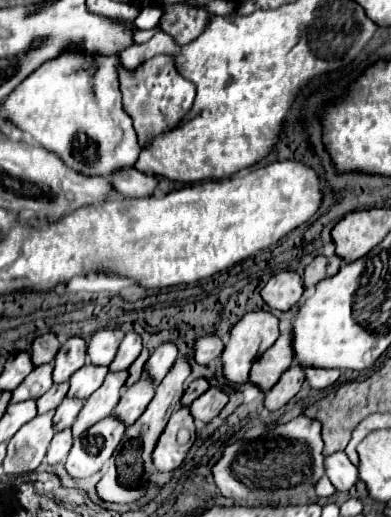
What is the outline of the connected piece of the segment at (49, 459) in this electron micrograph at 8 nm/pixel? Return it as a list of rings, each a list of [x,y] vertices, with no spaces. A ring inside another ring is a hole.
[[[63,430],[63,432],[57,432],[51,440],[51,446],[49,446],[49,452],[45,456],[45,462],[47,464],[59,464],[59,462],[65,462],[67,454],[71,450],[71,430]]]

